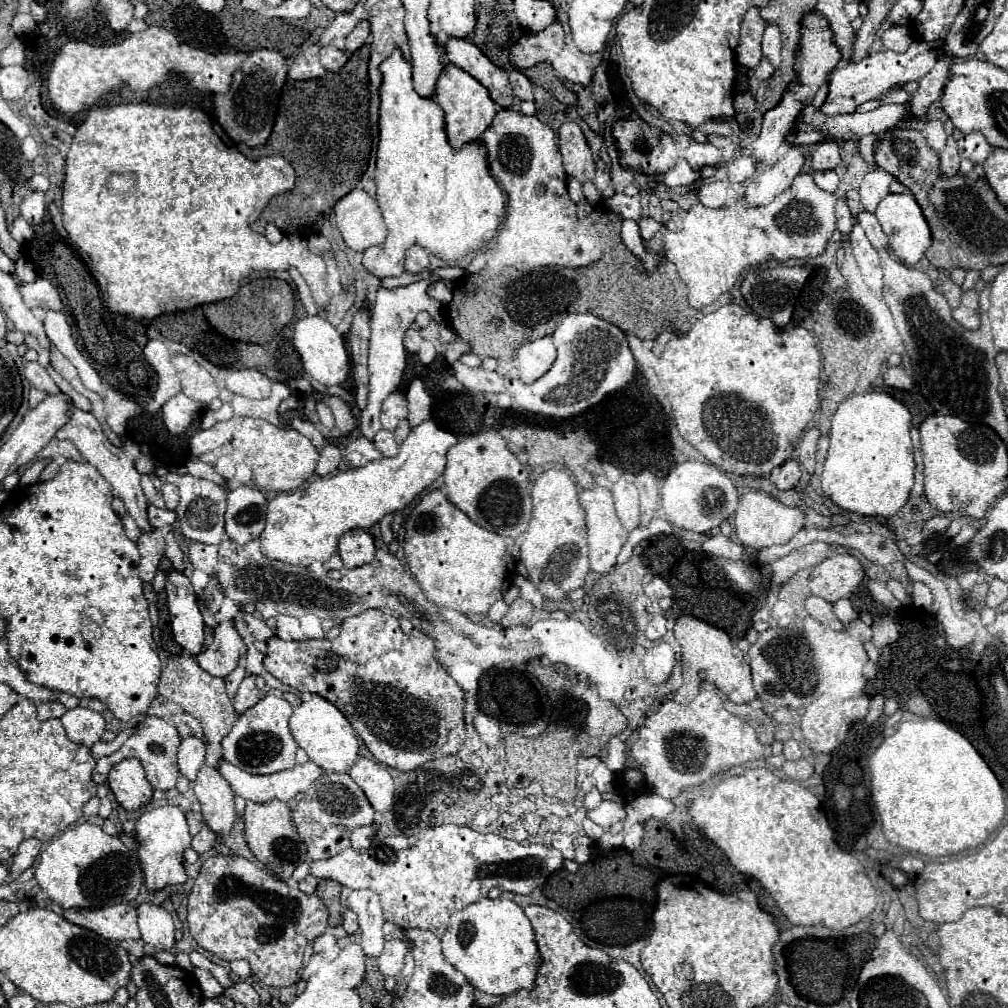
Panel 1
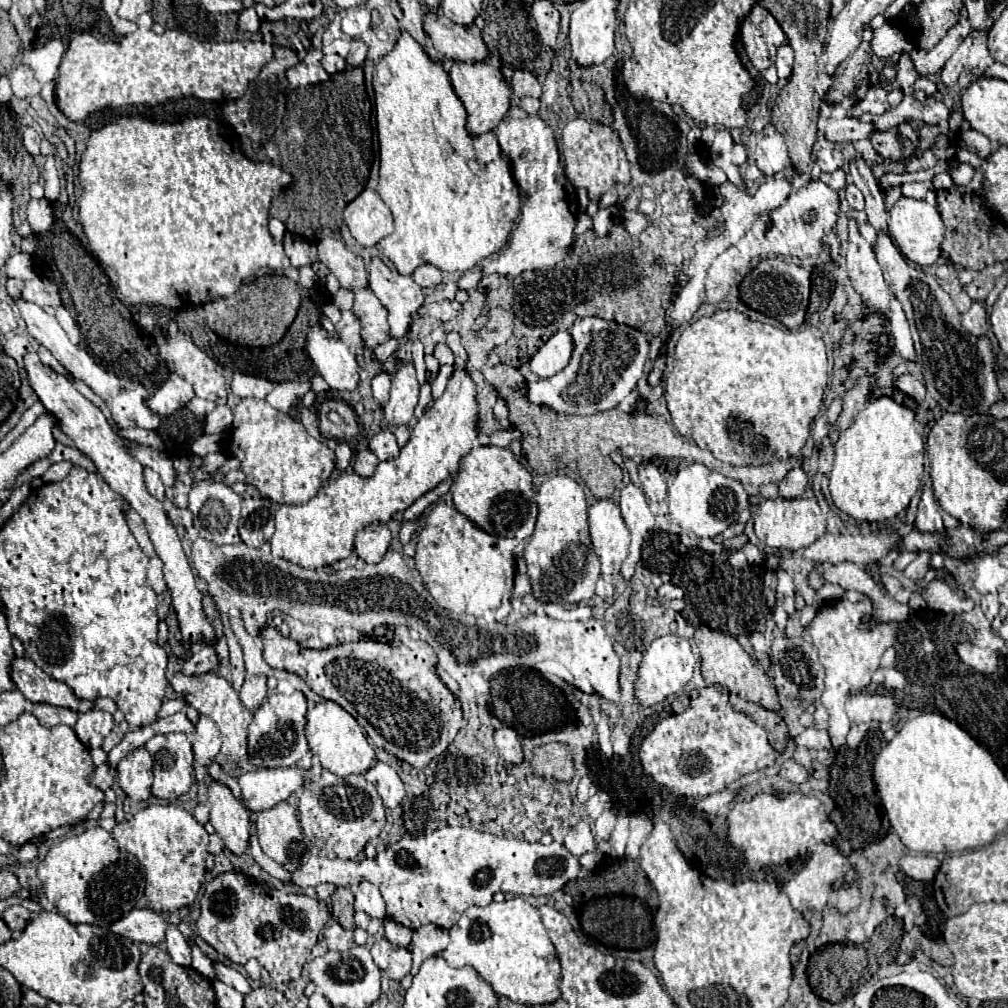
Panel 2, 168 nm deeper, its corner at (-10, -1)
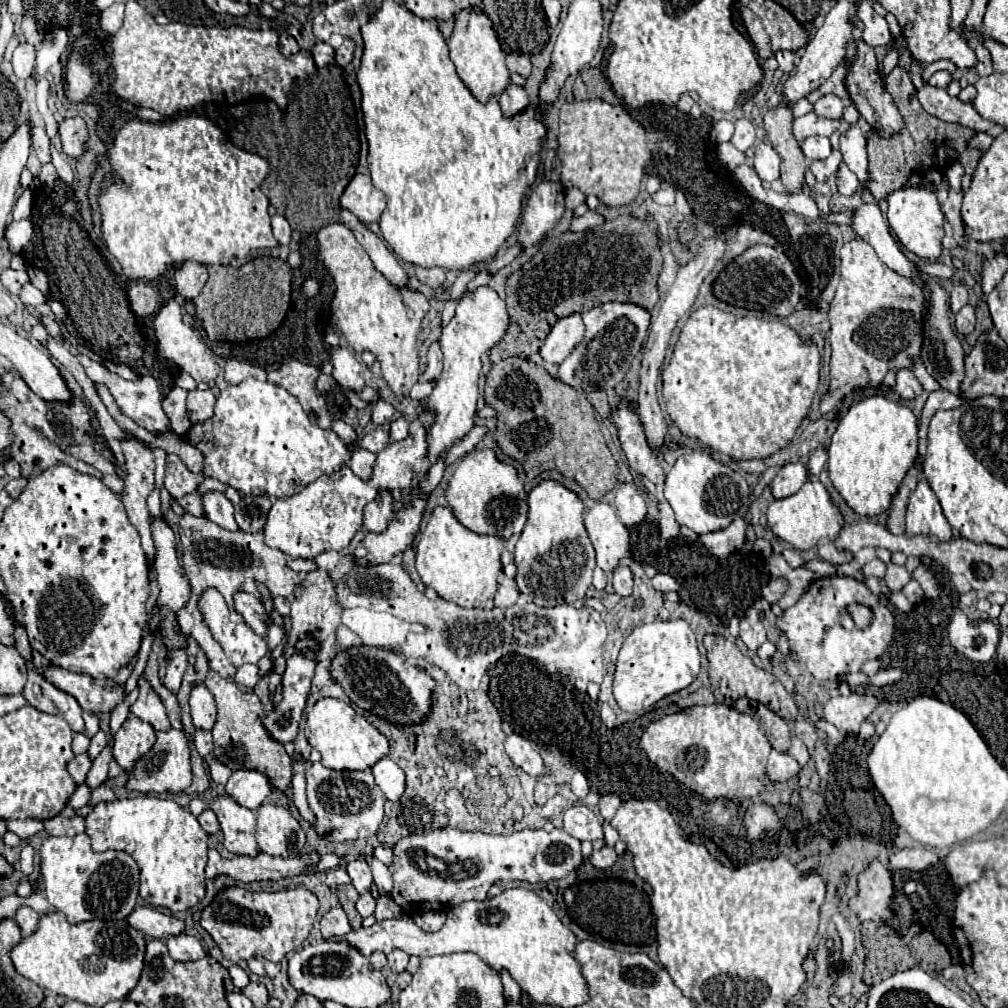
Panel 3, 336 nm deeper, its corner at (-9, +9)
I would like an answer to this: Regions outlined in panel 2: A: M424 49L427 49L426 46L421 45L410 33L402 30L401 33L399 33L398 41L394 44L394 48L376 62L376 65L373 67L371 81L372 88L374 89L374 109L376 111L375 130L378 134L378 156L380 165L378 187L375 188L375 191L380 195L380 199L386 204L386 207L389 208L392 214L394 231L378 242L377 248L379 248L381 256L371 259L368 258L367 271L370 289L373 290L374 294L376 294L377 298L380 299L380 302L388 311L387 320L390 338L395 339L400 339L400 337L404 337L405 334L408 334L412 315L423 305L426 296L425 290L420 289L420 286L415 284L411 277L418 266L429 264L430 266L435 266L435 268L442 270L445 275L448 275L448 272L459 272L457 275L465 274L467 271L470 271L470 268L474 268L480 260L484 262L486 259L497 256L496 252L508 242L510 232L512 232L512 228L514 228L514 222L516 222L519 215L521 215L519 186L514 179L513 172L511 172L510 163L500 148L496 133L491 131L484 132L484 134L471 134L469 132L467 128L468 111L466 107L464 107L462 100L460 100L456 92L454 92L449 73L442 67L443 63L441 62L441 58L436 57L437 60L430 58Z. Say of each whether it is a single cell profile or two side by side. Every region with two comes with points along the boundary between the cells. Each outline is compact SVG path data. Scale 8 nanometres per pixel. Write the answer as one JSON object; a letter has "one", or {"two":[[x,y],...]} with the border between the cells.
{"A":{"two":[[381,256],[400,273],[410,276]]}}

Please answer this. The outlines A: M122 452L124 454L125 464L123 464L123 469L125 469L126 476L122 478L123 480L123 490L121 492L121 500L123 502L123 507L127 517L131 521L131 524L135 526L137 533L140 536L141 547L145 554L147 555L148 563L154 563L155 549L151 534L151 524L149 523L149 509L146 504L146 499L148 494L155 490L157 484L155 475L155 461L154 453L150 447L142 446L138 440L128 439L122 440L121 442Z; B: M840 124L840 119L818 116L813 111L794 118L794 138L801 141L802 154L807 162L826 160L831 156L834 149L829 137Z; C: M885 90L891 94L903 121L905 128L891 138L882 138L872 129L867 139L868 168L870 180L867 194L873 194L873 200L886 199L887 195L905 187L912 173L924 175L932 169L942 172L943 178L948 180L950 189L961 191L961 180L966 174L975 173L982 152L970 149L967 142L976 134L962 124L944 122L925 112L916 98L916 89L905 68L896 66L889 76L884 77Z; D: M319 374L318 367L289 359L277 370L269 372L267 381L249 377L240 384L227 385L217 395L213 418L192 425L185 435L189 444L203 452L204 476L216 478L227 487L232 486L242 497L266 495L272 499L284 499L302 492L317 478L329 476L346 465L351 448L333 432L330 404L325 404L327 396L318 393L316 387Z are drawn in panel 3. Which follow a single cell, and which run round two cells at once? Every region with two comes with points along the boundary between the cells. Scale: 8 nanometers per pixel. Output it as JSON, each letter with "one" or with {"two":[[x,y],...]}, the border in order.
{"A":"one","B":{"two":[[828,137],[810,135],[801,141]]},"C":{"two":[[965,172],[964,167],[958,161],[953,160],[945,167],[942,173]]},"D":{"two":[[267,381],[286,389],[298,401],[302,410],[313,424],[325,429],[331,429]]}}

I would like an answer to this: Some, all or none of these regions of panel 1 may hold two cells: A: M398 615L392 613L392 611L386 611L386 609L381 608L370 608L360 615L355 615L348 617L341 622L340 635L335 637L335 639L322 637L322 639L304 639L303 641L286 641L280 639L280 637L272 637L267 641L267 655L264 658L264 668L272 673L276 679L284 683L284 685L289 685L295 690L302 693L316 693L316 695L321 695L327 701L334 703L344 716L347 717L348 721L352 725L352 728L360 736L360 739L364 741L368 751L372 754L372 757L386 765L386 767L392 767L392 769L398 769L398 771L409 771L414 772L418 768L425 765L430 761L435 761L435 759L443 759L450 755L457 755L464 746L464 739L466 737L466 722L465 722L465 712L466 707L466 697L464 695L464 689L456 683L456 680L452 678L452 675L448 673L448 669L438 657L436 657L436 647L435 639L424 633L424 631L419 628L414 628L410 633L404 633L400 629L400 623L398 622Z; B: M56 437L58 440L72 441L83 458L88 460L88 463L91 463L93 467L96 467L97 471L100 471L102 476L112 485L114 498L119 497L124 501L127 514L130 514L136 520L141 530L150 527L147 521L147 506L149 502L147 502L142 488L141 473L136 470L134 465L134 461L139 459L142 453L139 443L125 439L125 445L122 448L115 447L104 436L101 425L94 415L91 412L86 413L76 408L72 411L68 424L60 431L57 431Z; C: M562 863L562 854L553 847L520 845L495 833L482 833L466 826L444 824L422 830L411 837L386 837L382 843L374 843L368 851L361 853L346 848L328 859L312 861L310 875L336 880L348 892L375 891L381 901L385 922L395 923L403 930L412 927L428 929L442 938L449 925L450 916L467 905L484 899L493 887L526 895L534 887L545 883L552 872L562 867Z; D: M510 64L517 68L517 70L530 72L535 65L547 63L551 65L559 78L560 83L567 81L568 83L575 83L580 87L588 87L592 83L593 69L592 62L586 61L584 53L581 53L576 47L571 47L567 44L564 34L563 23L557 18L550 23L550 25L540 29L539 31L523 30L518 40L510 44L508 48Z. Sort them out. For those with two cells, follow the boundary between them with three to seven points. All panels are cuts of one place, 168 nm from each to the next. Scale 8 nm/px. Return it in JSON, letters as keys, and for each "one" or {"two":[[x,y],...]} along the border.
{"A":"one","B":"one","C":"one","D":"one"}

